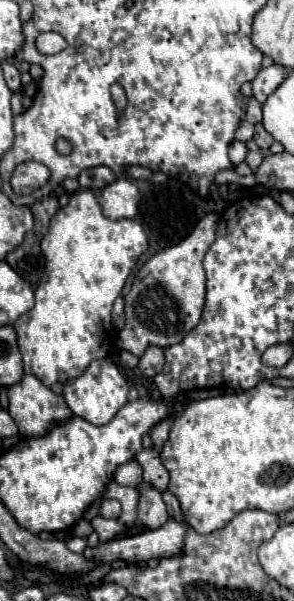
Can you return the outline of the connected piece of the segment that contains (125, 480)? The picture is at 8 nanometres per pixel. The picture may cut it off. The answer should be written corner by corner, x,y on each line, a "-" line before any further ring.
132,458
114,472
114,480
120,486
138,486
142,482
142,466

